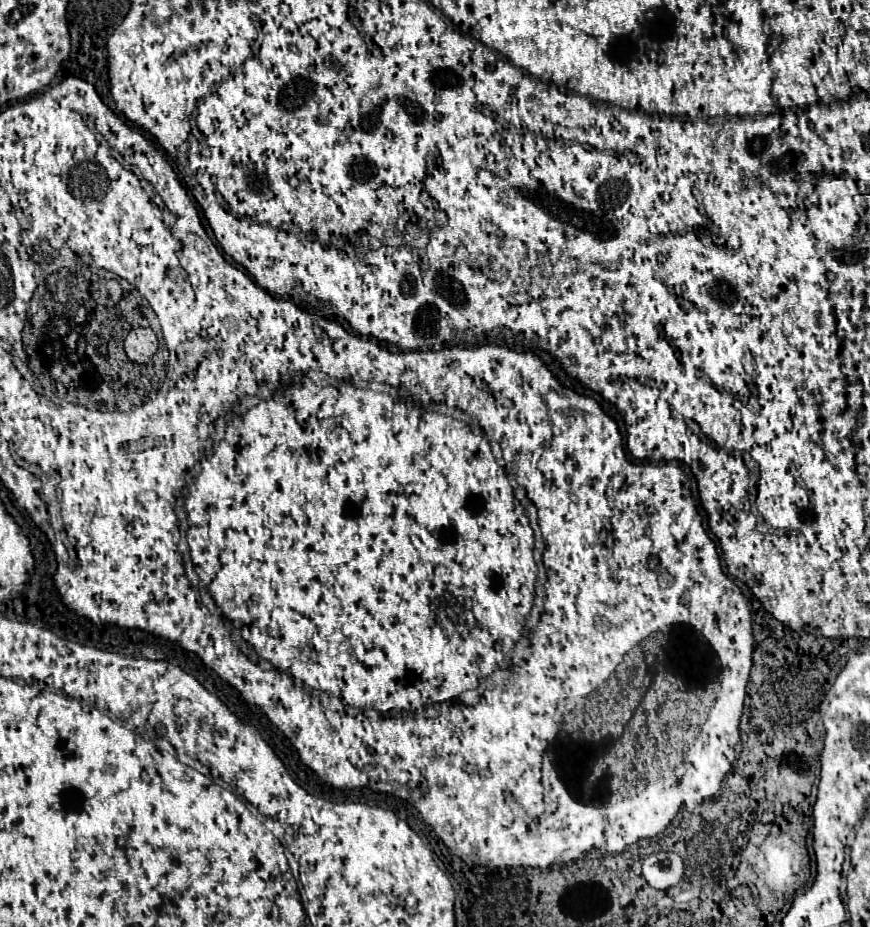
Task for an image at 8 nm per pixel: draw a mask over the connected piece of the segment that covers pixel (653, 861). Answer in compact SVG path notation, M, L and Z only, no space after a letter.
M659 852L651 854L643 862L643 878L649 886L657 890L665 890L675 886L683 876L683 860L675 852Z

